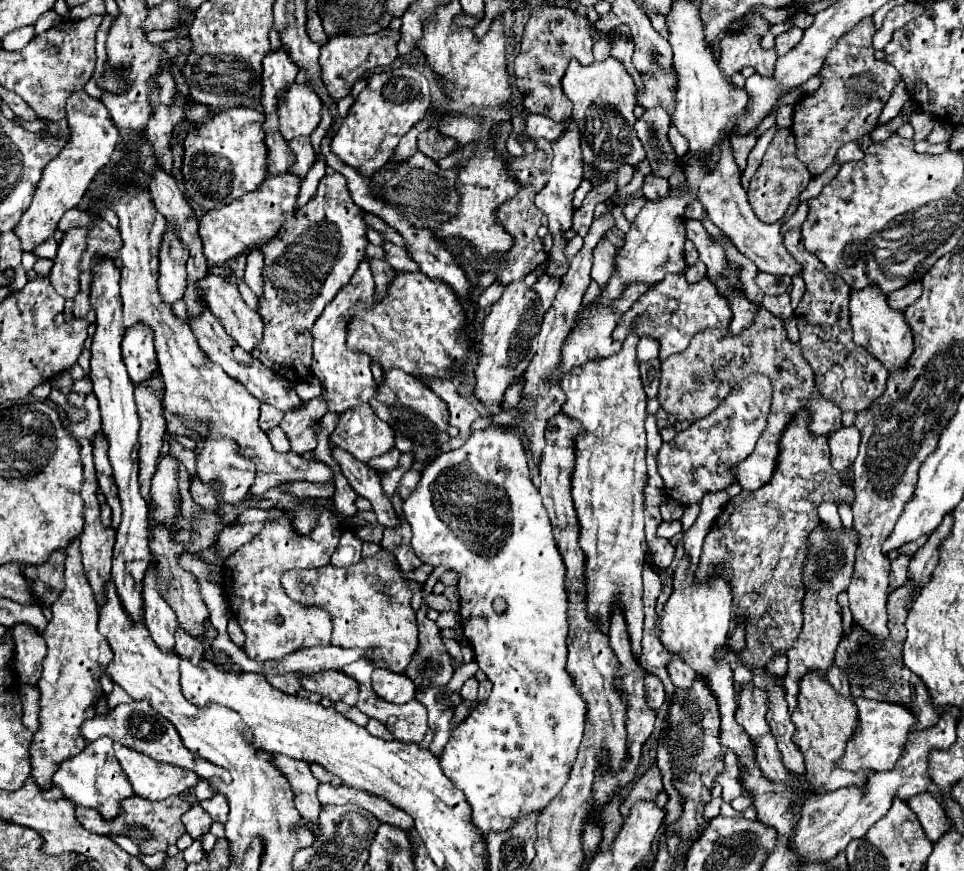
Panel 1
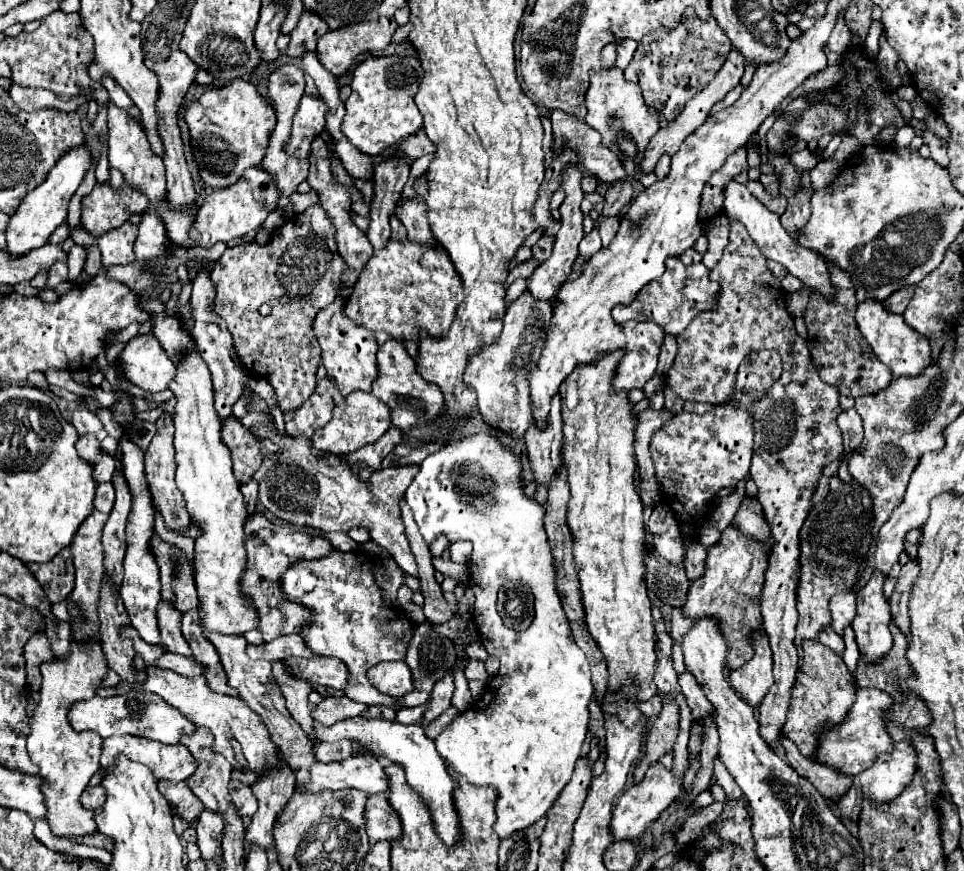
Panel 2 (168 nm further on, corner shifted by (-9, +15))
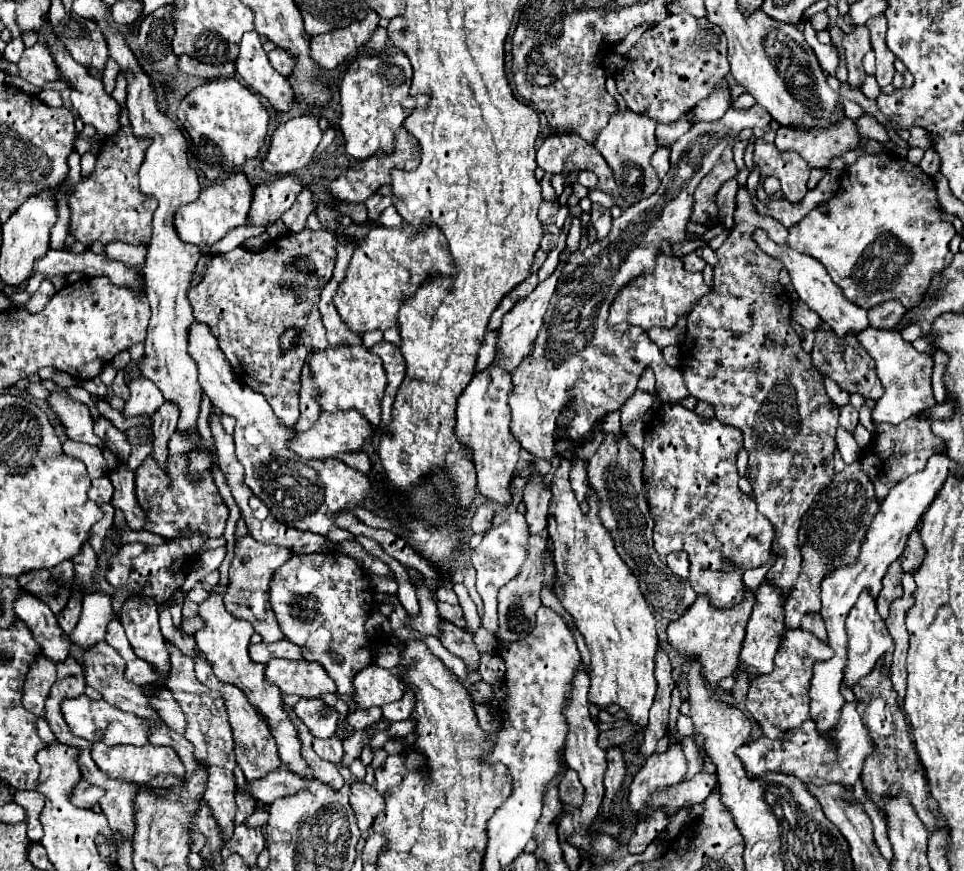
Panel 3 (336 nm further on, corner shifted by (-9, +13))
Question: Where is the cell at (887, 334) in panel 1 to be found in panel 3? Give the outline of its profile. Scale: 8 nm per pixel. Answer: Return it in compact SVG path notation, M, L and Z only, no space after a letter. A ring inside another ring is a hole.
M868 327L866 331L860 331L856 337L860 345L868 351L868 355L874 359L876 375L884 385L884 395L876 401L872 409L874 423L898 425L904 419L910 419L920 411L936 405L936 399L932 395L932 357L930 355L916 351L910 343L902 339L900 333L890 329L874 331L874 327Z

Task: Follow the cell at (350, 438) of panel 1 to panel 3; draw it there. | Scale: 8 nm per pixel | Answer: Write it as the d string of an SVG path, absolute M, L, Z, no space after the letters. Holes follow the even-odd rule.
M322 411L318 421L308 431L296 433L288 441L288 447L302 459L328 459L340 453L358 451L366 441L372 439L372 435L374 435L374 429L366 419L362 419L362 415L358 415L358 411L336 411L336 413Z

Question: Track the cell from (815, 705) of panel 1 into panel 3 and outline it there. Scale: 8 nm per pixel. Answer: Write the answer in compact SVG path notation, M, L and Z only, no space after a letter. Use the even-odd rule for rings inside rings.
M804 629L786 631L774 659L774 671L770 675L758 675L758 679L752 679L746 701L746 709L758 721L766 737L778 739L782 731L788 731L790 727L800 727L806 719L810 719L808 689L810 689L812 665L818 659L830 659L830 657L832 649L826 643L822 643L814 633Z

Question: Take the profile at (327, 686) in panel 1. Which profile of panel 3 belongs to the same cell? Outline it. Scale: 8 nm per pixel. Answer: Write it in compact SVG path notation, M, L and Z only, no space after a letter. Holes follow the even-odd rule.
M270 659L266 663L264 677L268 683L276 685L284 695L298 697L320 697L324 693L336 693L334 681L318 667L318 663L306 661L286 661L286 659Z

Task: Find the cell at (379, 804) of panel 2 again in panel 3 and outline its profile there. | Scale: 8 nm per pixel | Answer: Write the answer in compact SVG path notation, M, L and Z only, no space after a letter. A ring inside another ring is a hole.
M354 781L350 785L350 807L354 809L360 831L368 833L376 813L382 811L382 807L384 807L384 799L378 795L378 791L372 785L368 785L364 781L362 783Z

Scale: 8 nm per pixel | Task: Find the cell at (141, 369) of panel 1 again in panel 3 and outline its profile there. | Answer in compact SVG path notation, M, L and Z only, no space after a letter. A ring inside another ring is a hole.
M136 365L130 377L130 399L126 401L122 415L124 417L138 417L138 415L150 417L162 403L164 403L164 397L158 391L158 387L146 381L146 377L140 377L138 365Z

